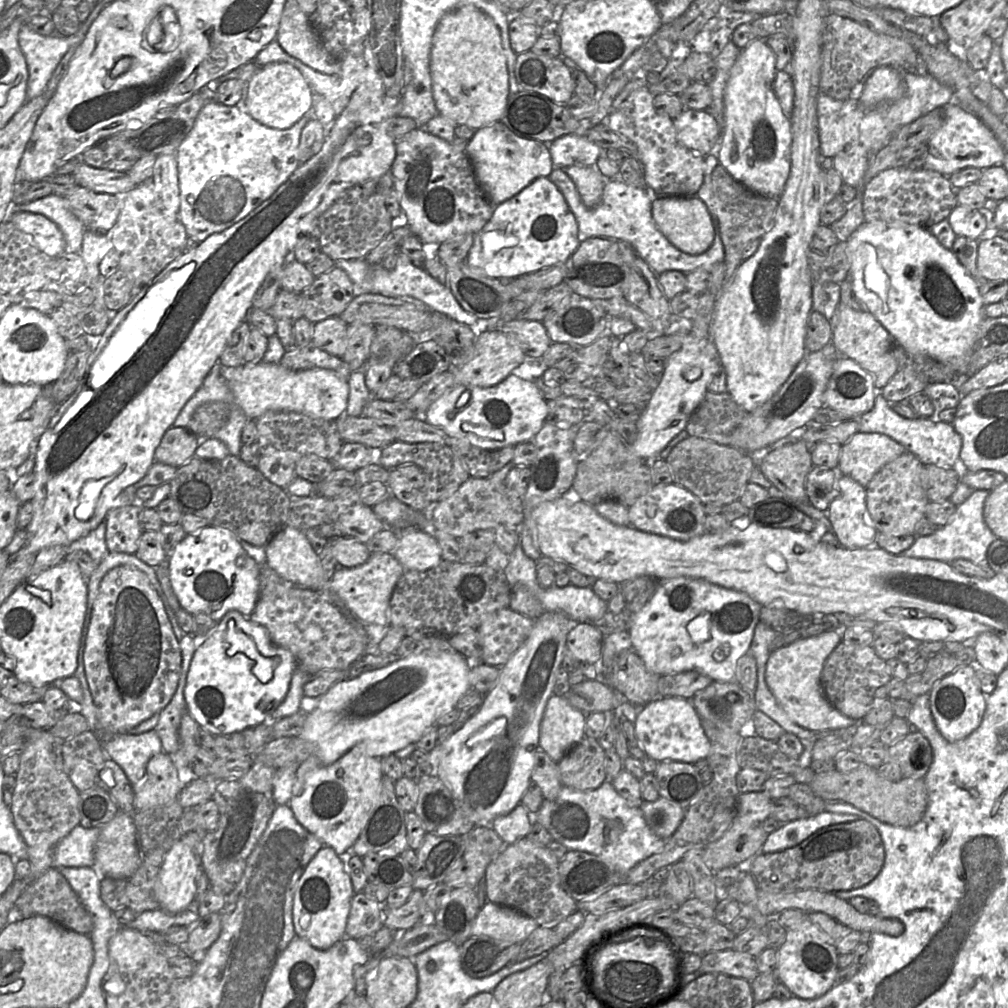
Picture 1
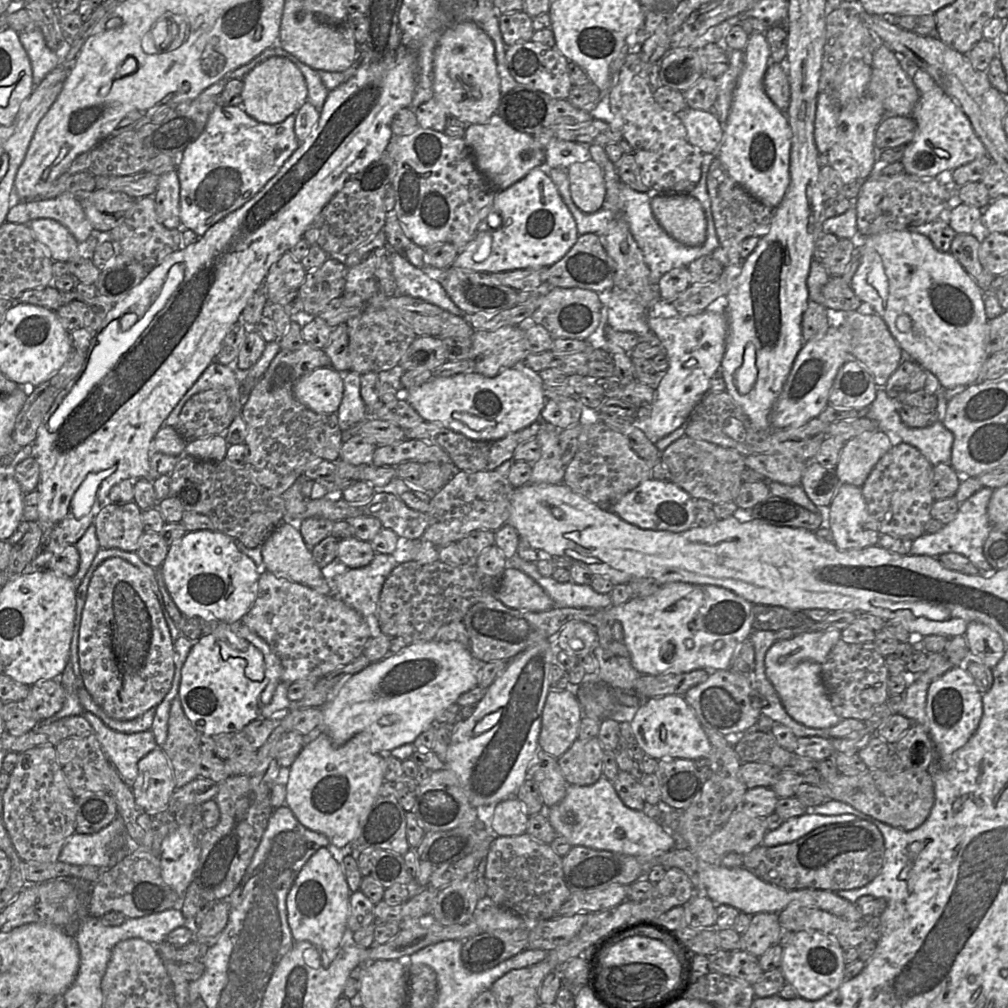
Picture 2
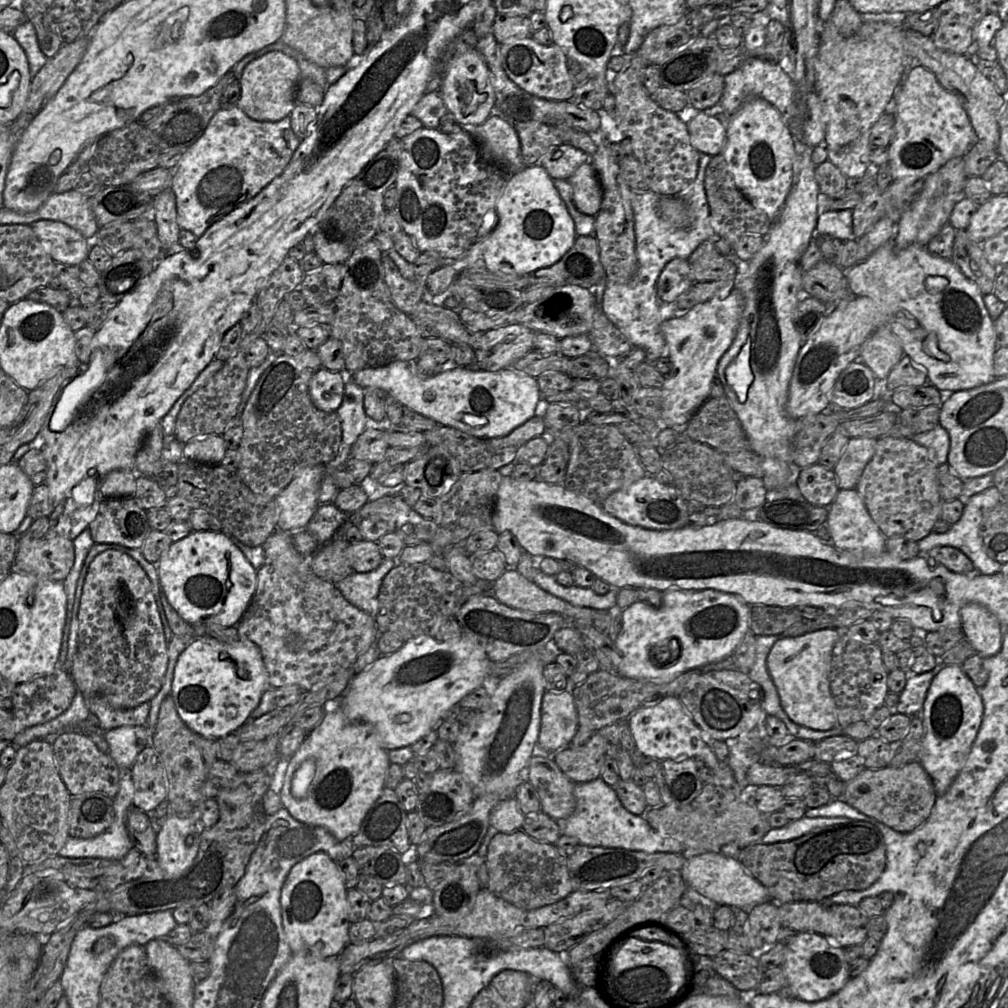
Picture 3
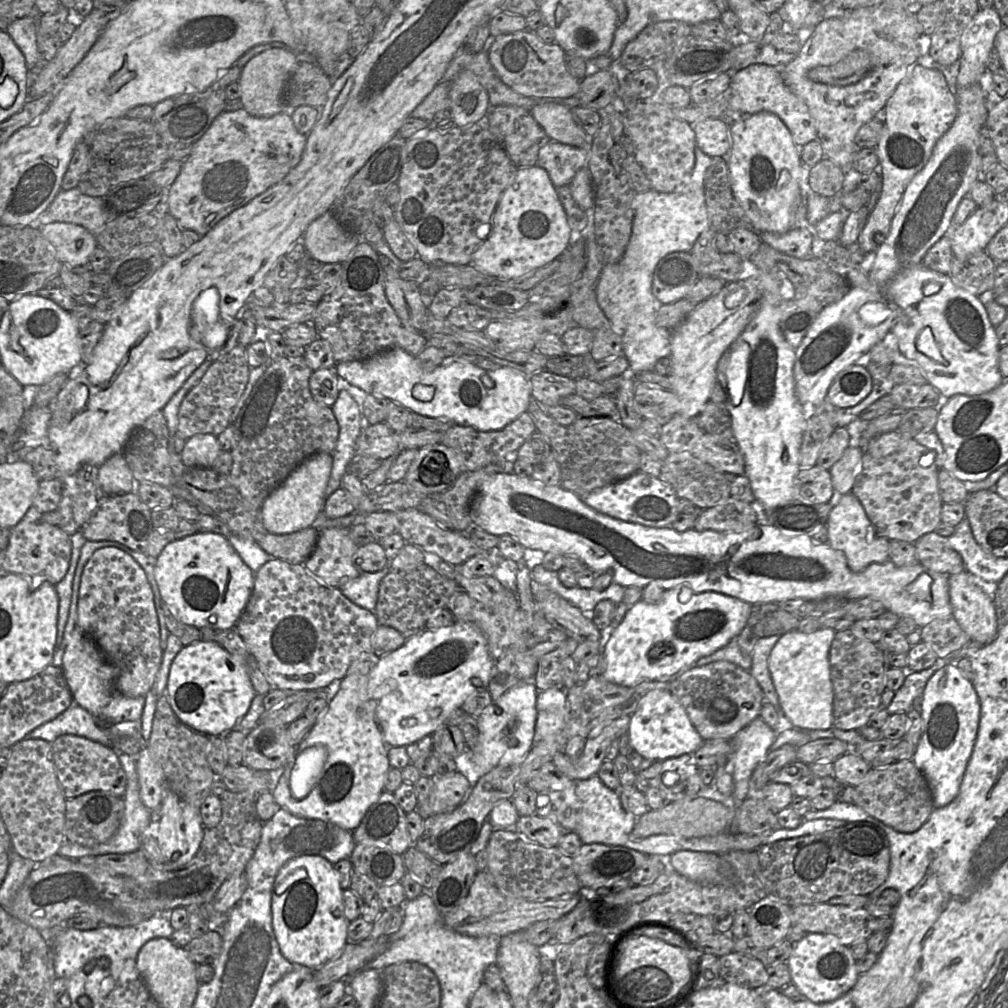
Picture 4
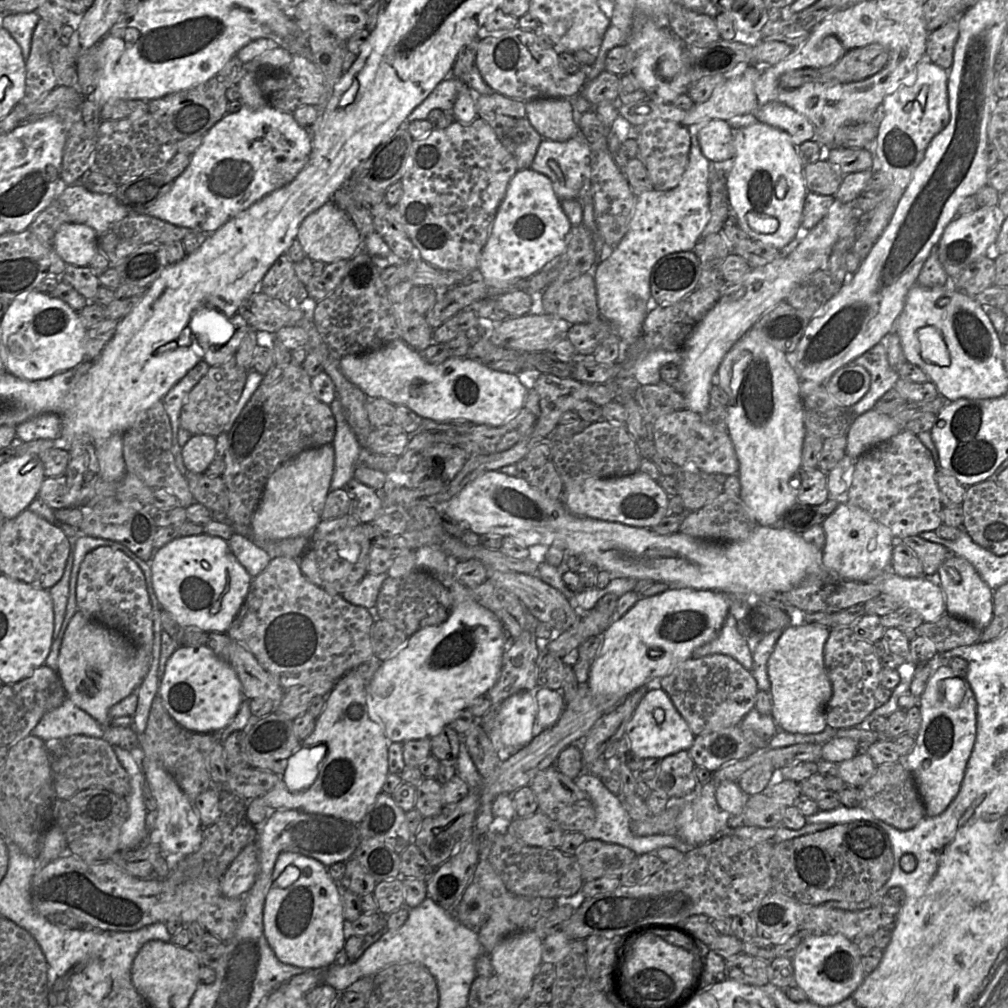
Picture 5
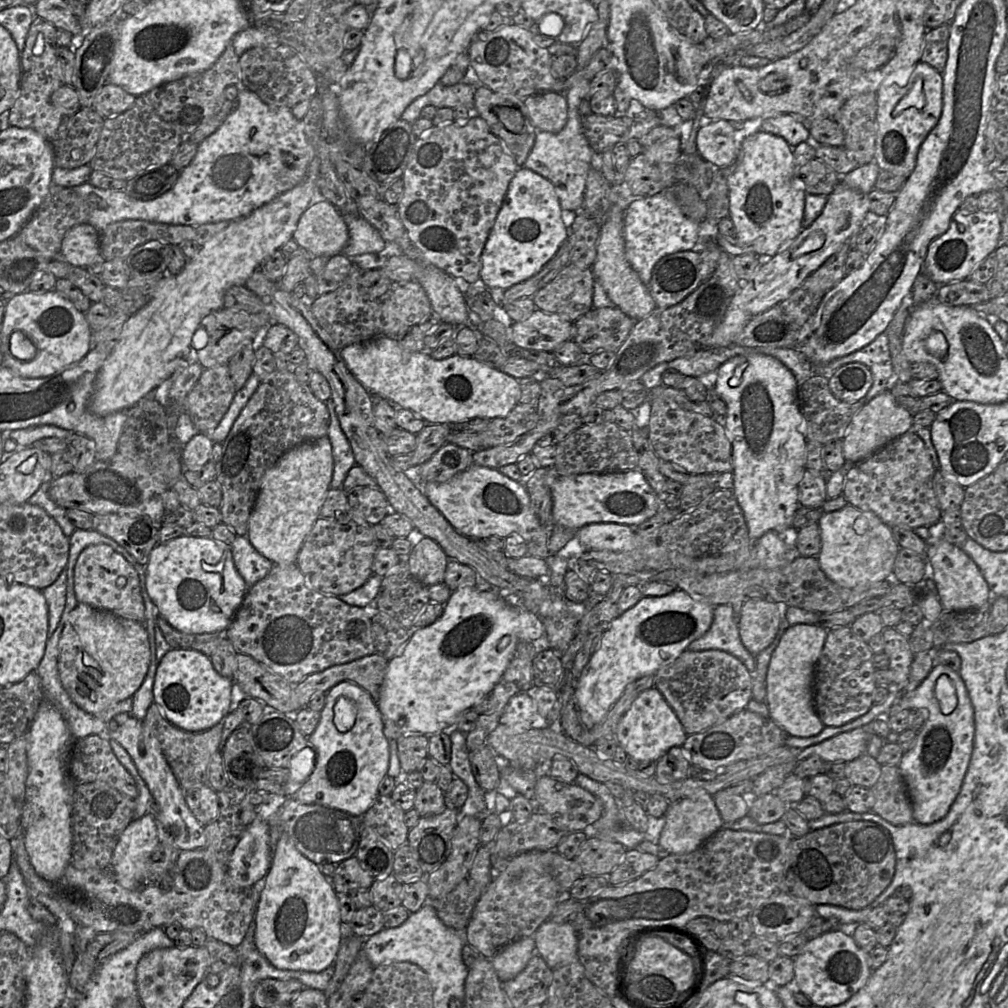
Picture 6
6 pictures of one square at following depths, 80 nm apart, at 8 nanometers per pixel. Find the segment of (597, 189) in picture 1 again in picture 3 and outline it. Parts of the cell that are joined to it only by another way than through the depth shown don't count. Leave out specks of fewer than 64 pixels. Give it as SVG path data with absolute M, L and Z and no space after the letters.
M590 161L578 166L568 180L576 208L586 215L595 216L600 209L603 192Z

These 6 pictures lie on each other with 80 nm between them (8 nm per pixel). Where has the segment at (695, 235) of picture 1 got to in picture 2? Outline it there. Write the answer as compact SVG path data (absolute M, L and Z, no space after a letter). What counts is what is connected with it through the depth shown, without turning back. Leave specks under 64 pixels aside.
M658 194L651 198L658 224L676 241L700 246L706 240L707 221L701 203L689 194Z

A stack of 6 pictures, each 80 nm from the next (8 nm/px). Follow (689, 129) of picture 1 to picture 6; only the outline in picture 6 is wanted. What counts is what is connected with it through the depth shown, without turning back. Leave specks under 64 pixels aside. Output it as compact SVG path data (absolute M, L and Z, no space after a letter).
M708 121L697 132L697 153L718 168L733 165L737 161L735 131L730 121Z

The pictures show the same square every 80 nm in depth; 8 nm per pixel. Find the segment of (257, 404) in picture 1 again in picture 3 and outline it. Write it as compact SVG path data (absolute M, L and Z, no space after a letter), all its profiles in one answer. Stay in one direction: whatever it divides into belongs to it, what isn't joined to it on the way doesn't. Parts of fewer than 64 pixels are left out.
M319 368L309 381L309 395L313 404L323 411L336 411L344 394L344 381L339 371Z

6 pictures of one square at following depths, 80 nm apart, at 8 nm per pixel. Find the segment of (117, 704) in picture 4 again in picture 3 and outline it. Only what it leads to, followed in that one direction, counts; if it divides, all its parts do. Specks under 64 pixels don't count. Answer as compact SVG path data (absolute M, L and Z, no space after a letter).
M100 695L88 697L87 706L91 717L96 718L97 725L103 730L121 726L146 726L150 713L150 702L142 703L131 709L117 709Z

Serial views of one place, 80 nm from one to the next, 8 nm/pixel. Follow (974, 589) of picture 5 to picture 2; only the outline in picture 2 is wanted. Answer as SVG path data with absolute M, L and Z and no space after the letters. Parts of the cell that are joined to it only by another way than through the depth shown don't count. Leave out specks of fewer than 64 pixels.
M977 621L970 622L964 637L970 650L970 657L989 668L993 669L1003 658L1007 645L1000 634L989 626Z

